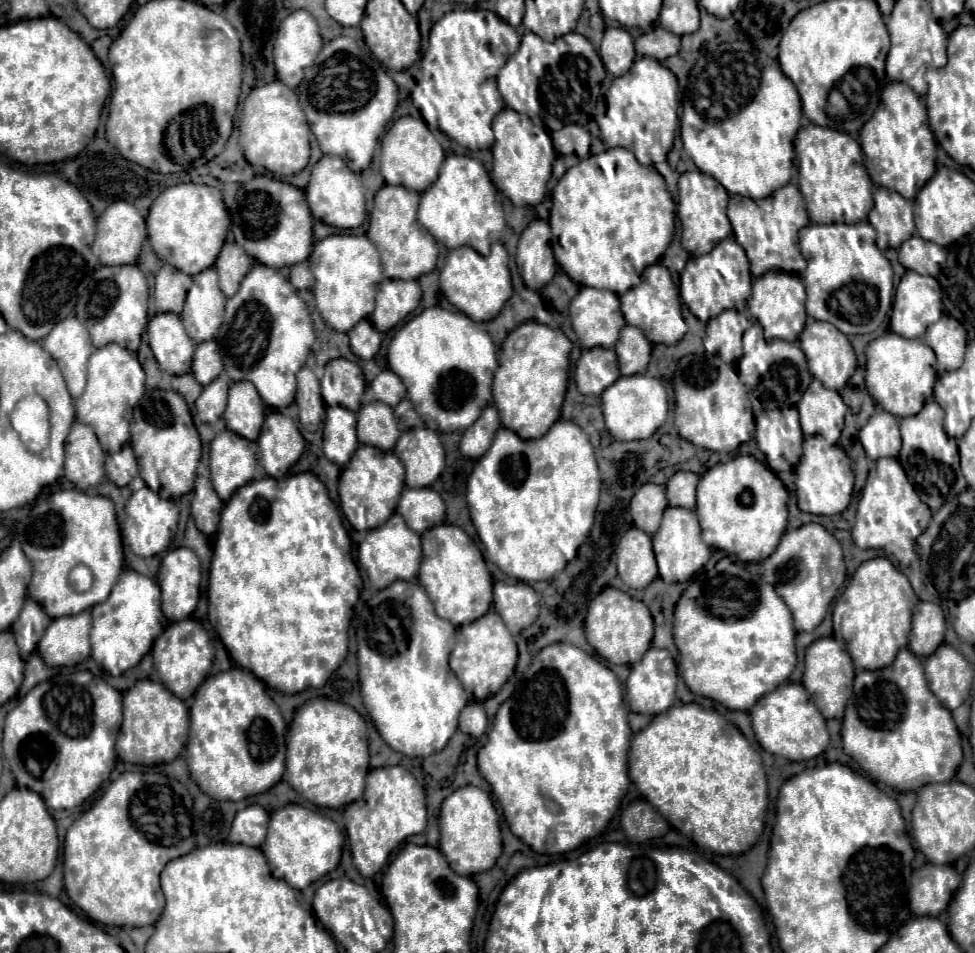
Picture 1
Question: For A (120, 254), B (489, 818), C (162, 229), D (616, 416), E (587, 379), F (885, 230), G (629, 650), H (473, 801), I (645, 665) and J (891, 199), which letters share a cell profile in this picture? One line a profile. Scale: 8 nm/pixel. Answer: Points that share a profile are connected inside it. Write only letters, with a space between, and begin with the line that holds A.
A
B H
C
D
E
F J
G
I

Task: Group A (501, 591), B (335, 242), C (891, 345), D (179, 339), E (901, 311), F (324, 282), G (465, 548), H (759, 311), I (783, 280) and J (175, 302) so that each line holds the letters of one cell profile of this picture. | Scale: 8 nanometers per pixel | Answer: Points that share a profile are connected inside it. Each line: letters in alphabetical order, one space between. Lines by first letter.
A
B F
C
D
E
G
H I
J

